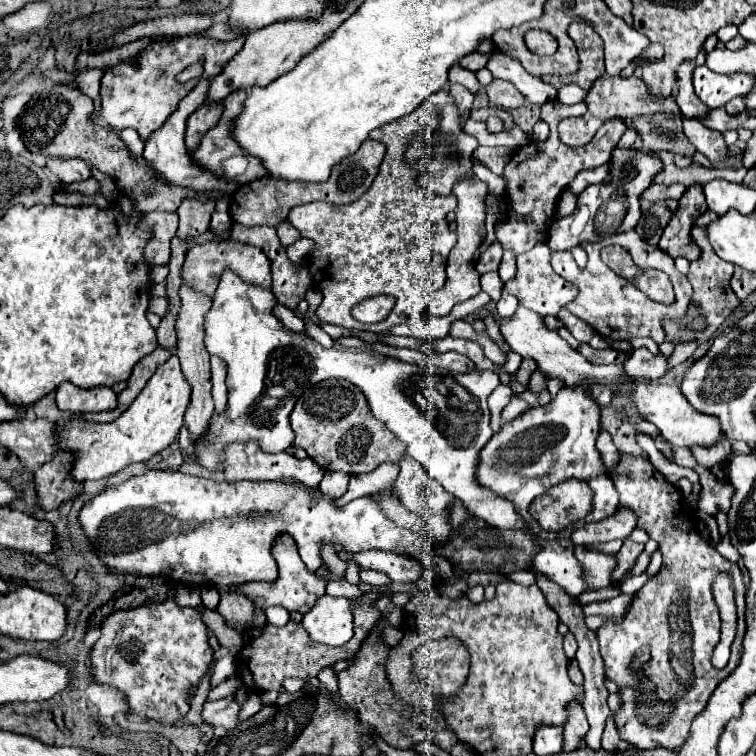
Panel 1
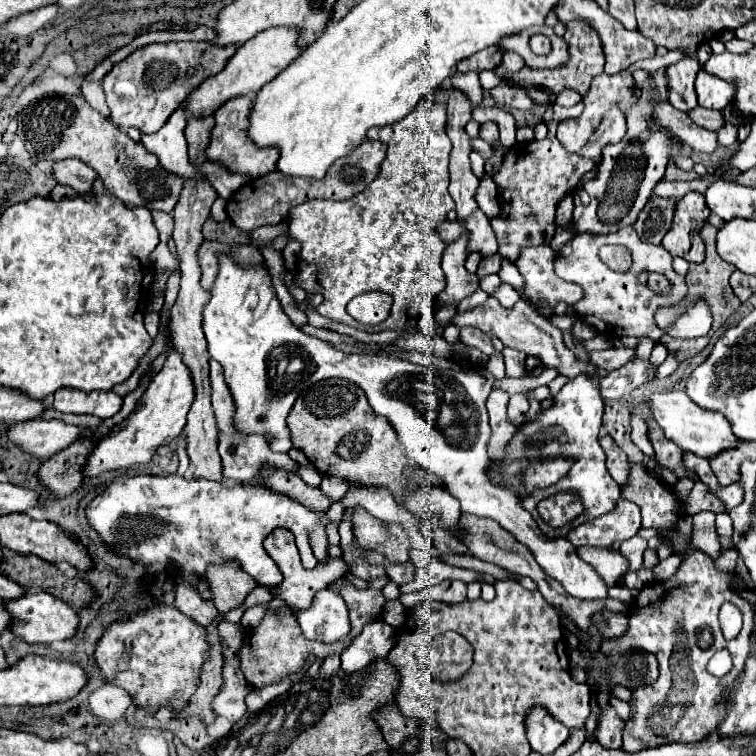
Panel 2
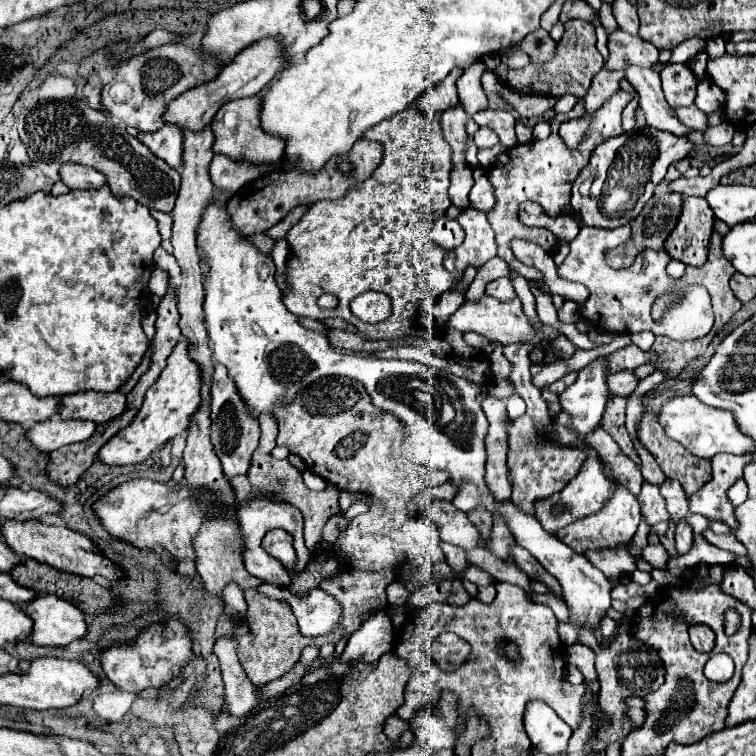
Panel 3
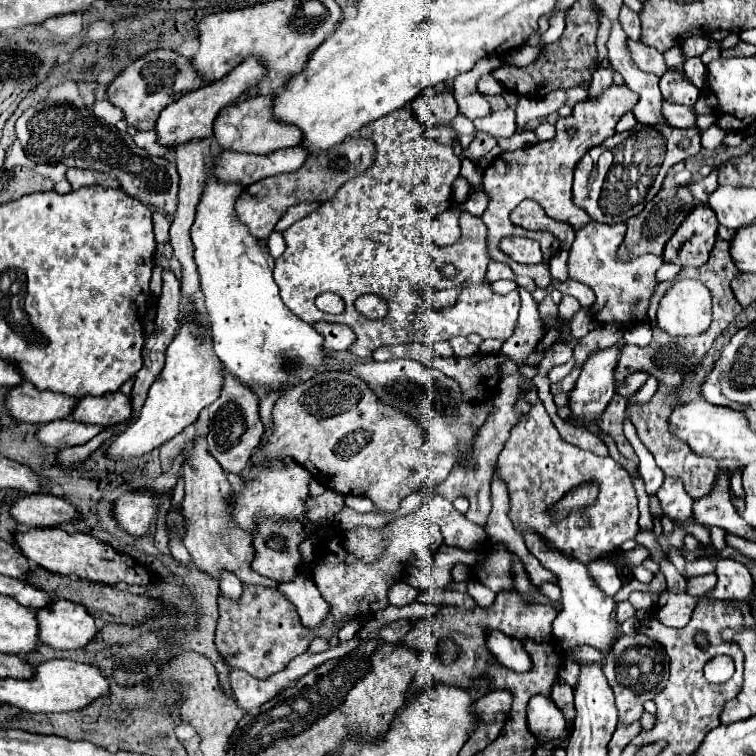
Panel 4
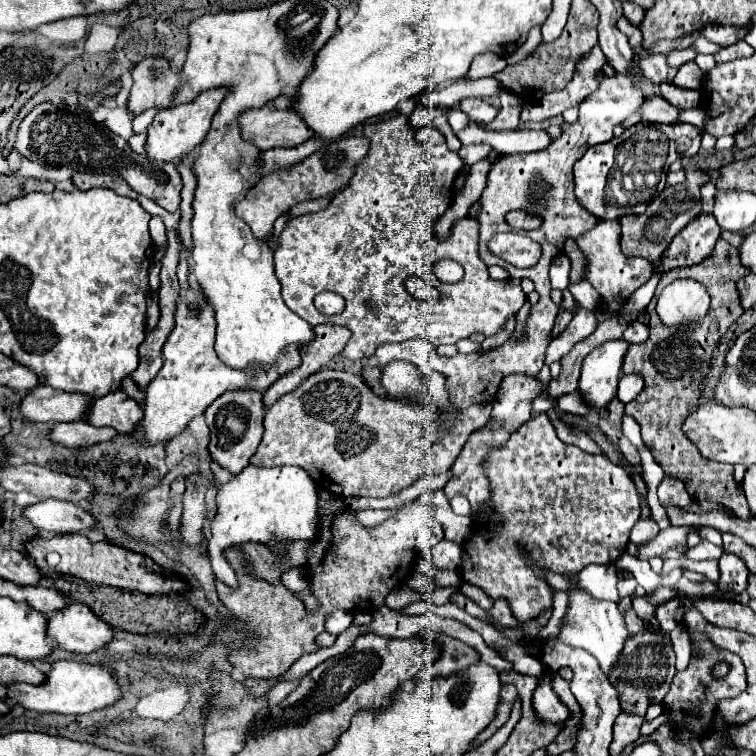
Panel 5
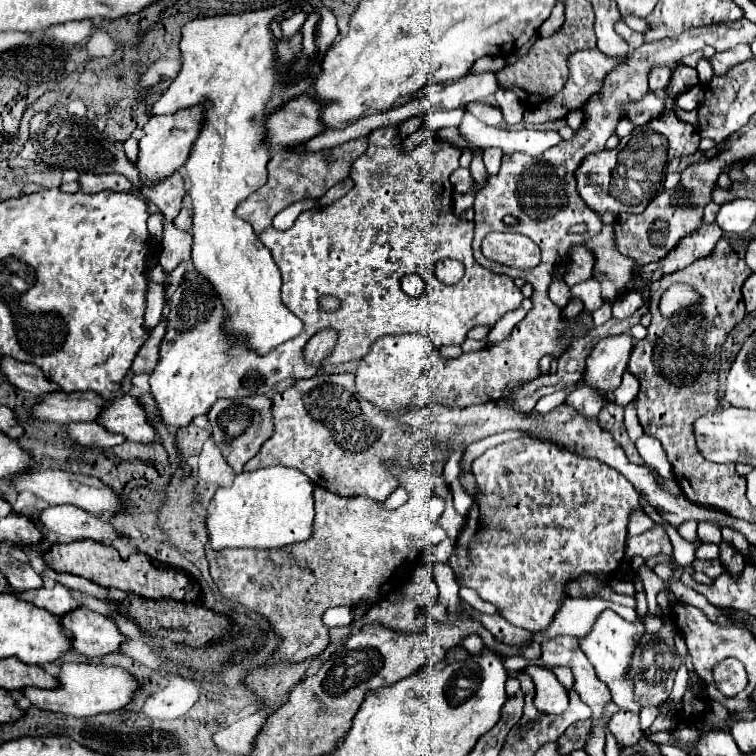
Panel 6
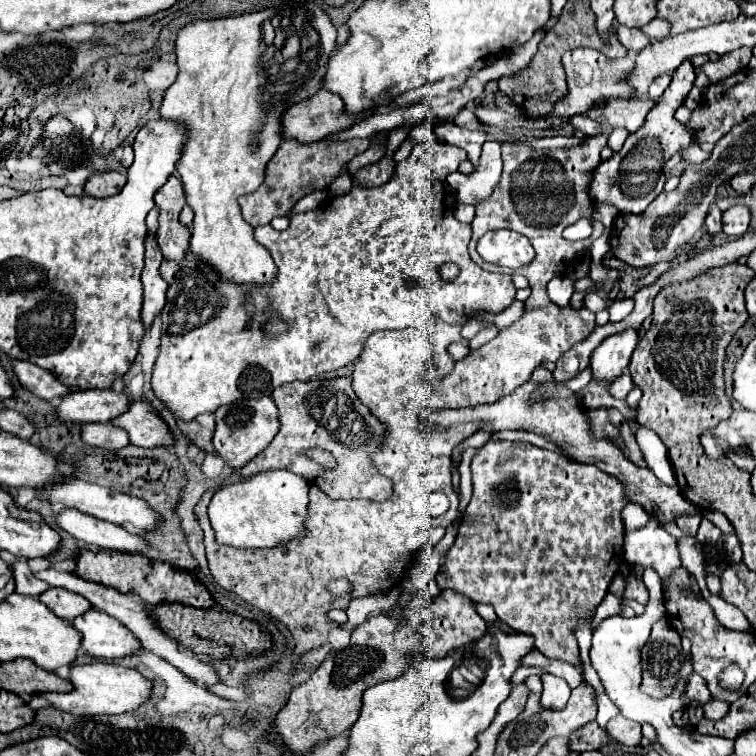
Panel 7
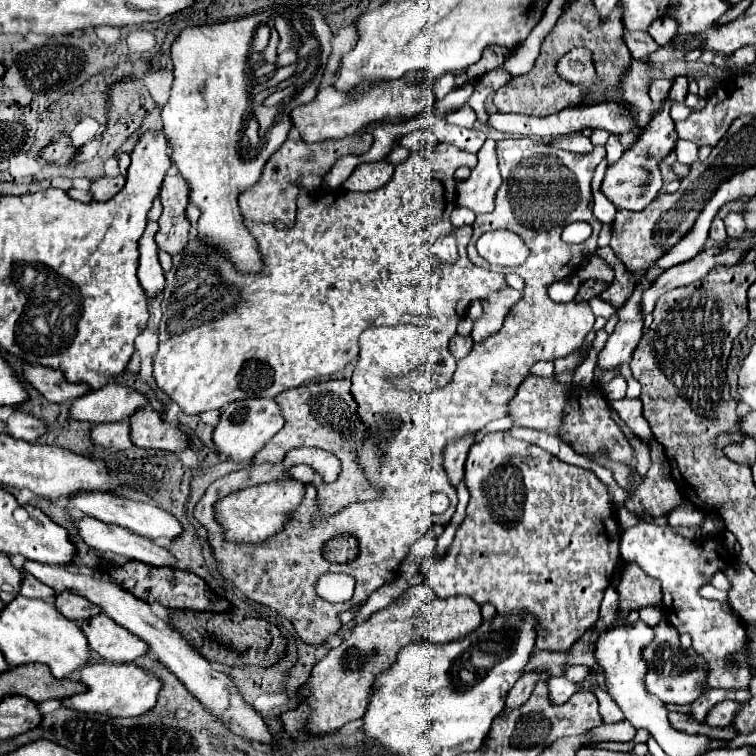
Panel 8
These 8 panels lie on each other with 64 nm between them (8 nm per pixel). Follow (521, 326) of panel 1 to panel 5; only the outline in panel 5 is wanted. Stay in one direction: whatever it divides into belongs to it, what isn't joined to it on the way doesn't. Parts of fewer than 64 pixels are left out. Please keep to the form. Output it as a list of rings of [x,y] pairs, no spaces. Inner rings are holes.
[[[404,114],[394,116],[392,120],[370,122],[370,124],[364,128],[364,136],[370,138],[370,152],[366,154],[366,160],[362,160],[362,164],[358,164],[354,176],[350,178],[350,186],[348,186],[344,192],[338,192],[338,194],[334,196],[334,200],[330,202],[328,208],[324,208],[324,210],[320,210],[320,212],[314,212],[314,214],[304,214],[304,216],[292,218],[292,220],[288,222],[288,226],[284,228],[284,232],[282,232],[282,234],[278,236],[278,240],[276,240],[276,242],[278,242],[278,248],[276,248],[276,252],[274,252],[274,266],[276,266],[278,280],[280,280],[280,284],[282,284],[282,298],[284,298],[286,306],[288,306],[292,312],[296,312],[300,318],[304,318],[310,326],[318,326],[318,324],[324,324],[324,322],[332,322],[332,324],[340,324],[340,326],[348,328],[348,330],[352,332],[352,336],[350,336],[350,340],[346,342],[346,346],[344,346],[344,350],[342,350],[342,356],[348,358],[348,360],[368,358],[368,356],[374,354],[374,350],[376,350],[380,344],[384,344],[384,342],[400,342],[400,340],[404,340],[404,338],[417,338],[411,340],[428,338],[428,340],[432,342],[432,346],[440,346],[440,344],[456,344],[458,340],[468,338],[472,332],[482,332],[482,334],[486,334],[486,336],[498,332],[498,328],[504,324],[504,320],[506,320],[508,316],[516,314],[516,312],[522,308],[522,304],[526,302],[526,294],[522,292],[522,288],[520,288],[518,284],[510,284],[508,278],[506,278],[506,280],[492,280],[492,278],[488,276],[488,266],[486,266],[486,264],[480,260],[480,256],[478,256],[478,232],[466,232],[464,228],[458,226],[458,228],[452,228],[450,236],[446,236],[446,242],[444,242],[444,240],[436,234],[436,230],[434,230],[434,224],[438,222],[438,218],[440,218],[440,216],[446,212],[446,208],[450,206],[450,200],[452,200],[452,184],[454,184],[456,174],[460,172],[460,168],[464,166],[462,158],[460,158],[456,152],[452,152],[446,143],[428,146],[428,144],[416,142],[416,140],[414,140],[414,130],[410,128],[408,116],[404,116]],[[442,258],[452,258],[452,260],[456,260],[456,262],[460,262],[460,264],[464,266],[464,278],[462,278],[460,282],[456,282],[456,284],[442,284],[442,282],[436,278],[436,274],[434,274],[434,264],[436,264],[438,260],[442,260]],[[408,276],[420,276],[424,282],[432,284],[432,286],[440,292],[440,298],[438,298],[438,300],[416,300],[416,298],[412,298],[412,296],[406,292],[406,288],[404,288],[404,282],[406,282]],[[324,290],[336,292],[336,294],[340,294],[340,296],[346,300],[344,312],[340,312],[338,316],[326,316],[326,314],[320,314],[320,312],[316,310],[316,306],[314,306],[314,296],[320,294],[320,292],[324,292]]]

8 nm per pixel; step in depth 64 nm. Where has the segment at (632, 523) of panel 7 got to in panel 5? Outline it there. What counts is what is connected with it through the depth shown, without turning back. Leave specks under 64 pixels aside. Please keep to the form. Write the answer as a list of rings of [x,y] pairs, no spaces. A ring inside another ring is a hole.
[[[639,519],[630,533],[630,541],[635,544],[647,543],[656,537],[659,530],[658,525],[652,519]]]

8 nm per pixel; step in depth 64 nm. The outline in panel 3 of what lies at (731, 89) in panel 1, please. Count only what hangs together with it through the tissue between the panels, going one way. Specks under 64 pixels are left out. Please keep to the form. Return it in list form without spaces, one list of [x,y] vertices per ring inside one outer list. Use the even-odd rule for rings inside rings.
[[[704,78],[702,82],[698,82],[698,96],[694,102],[702,112],[712,114],[716,110],[722,108],[724,104],[724,92],[708,78]]]

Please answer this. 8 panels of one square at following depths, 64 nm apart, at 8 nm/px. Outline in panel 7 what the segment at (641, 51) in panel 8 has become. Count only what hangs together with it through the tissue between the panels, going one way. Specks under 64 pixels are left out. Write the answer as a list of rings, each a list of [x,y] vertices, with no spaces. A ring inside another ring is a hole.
[[[618,26],[618,38],[622,42],[624,48],[632,50],[632,52],[640,52],[640,48],[646,48],[652,44],[652,40],[642,32],[642,30],[634,30],[634,28],[626,28],[626,26]]]

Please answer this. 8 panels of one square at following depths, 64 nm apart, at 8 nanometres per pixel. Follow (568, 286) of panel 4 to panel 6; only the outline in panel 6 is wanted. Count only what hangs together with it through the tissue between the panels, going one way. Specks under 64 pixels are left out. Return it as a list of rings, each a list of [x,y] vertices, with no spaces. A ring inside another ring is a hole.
[[[594,278],[584,280],[580,284],[574,284],[572,286],[572,296],[580,298],[588,312],[594,312],[594,310],[598,310],[604,304],[604,300],[600,296],[600,282],[596,282]]]

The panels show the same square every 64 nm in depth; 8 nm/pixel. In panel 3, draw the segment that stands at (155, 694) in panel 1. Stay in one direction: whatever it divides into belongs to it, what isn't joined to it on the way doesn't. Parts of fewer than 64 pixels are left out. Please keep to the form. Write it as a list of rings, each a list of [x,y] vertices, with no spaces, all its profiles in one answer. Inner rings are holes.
[[[170,620],[166,626],[150,626],[144,630],[134,644],[128,646],[112,646],[102,652],[102,668],[106,676],[120,688],[132,694],[140,694],[146,688],[160,688],[172,682],[182,666],[190,662],[192,656],[192,640],[190,632],[184,628],[182,622]]]

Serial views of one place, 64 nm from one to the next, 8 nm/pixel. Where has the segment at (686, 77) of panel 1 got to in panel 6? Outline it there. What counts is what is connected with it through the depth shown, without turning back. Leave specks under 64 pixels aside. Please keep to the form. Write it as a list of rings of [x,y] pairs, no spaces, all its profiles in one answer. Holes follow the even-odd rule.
[[[688,90],[688,92],[684,92],[682,96],[676,98],[676,104],[678,104],[678,108],[684,108],[684,110],[696,110],[698,104],[700,104],[700,92]]]

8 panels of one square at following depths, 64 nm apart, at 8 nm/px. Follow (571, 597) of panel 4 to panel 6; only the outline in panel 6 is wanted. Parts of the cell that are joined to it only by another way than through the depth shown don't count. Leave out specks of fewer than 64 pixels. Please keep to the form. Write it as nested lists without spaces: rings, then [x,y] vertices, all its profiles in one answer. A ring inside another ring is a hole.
[[[604,610],[596,618],[596,624],[594,624],[592,632],[586,638],[578,640],[582,652],[586,654],[586,658],[594,666],[598,680],[602,680],[610,688],[612,702],[616,706],[620,706],[622,710],[628,710],[628,712],[634,712],[634,714],[640,714],[642,706],[640,706],[640,700],[634,694],[634,678],[628,678],[628,674],[630,674],[630,668],[632,668],[634,648],[638,646],[640,638],[646,634],[646,628],[644,628],[644,618],[646,616],[650,616],[650,612],[646,612],[644,616],[638,616],[638,620],[632,624],[632,622],[626,622],[624,618],[620,618],[616,612]]]

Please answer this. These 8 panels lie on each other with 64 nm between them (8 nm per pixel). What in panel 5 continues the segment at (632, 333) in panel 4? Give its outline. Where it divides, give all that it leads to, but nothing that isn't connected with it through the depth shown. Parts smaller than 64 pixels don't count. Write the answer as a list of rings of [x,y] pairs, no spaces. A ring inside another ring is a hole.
[[[632,322],[626,332],[624,332],[624,340],[628,340],[630,344],[640,344],[640,342],[646,342],[648,340],[648,326],[642,324],[642,322]]]

